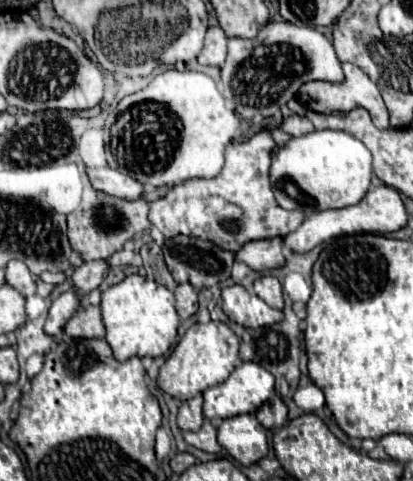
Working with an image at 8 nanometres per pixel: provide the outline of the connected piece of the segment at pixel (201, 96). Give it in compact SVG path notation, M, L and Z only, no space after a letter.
M168 69L156 75L148 87L124 97L116 105L116 123L110 125L110 141L106 147L106 155L112 169L122 171L126 175L134 175L134 179L152 187L180 185L196 177L210 179L220 173L224 165L224 149L232 141L238 127L240 121L236 113L226 107L222 93L208 75Z

